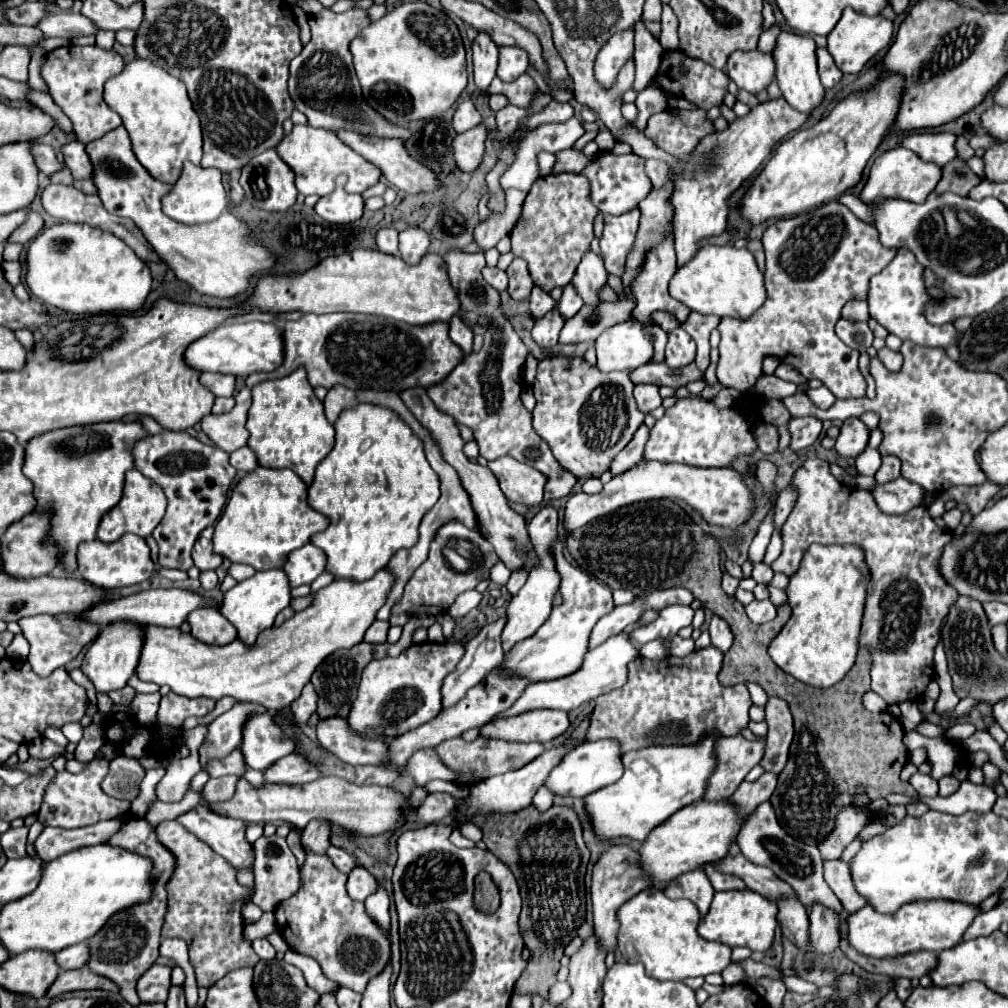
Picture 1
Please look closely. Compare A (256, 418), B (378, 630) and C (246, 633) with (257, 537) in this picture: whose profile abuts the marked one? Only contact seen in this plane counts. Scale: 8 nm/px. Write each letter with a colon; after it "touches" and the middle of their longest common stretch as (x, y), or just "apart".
A: touches (286, 468)
B: apart
C: touches (269, 569)

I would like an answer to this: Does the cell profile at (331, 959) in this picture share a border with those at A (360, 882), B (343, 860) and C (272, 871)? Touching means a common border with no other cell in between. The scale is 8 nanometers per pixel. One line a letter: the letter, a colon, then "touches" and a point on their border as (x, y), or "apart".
A: touches (349, 895)
B: touches (335, 865)
C: touches (294, 893)

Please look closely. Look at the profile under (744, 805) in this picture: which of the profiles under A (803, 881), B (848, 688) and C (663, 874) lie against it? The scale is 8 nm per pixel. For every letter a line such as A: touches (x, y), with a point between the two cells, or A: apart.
A: touches (757, 806)
B: touches (775, 787)
C: touches (737, 808)

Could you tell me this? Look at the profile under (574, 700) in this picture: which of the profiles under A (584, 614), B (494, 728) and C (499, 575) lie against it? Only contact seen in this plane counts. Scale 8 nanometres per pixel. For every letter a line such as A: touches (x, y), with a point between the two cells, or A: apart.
A: touches (566, 675)
B: touches (534, 709)
C: apart

